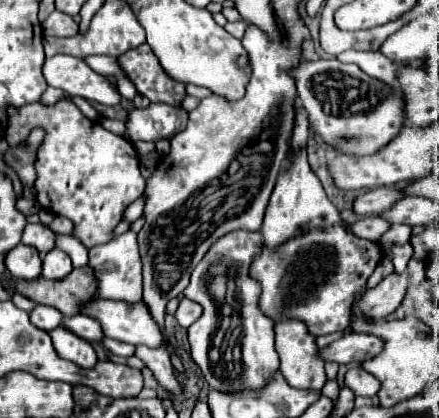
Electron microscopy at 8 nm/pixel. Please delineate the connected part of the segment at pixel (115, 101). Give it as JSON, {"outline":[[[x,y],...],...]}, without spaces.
{"outline":[[[71,55],[49,57],[43,65],[43,75],[51,87],[67,91],[71,97],[81,95],[103,105],[119,105],[121,95],[109,81],[95,73],[83,59]]]}

